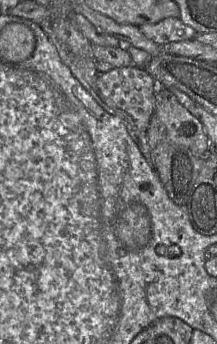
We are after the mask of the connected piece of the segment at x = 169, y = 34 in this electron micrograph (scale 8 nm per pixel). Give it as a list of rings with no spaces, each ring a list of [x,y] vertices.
[[[169,17],[155,24],[143,24],[138,27],[146,38],[161,46],[194,39],[197,33],[194,28],[185,25],[178,17]]]

